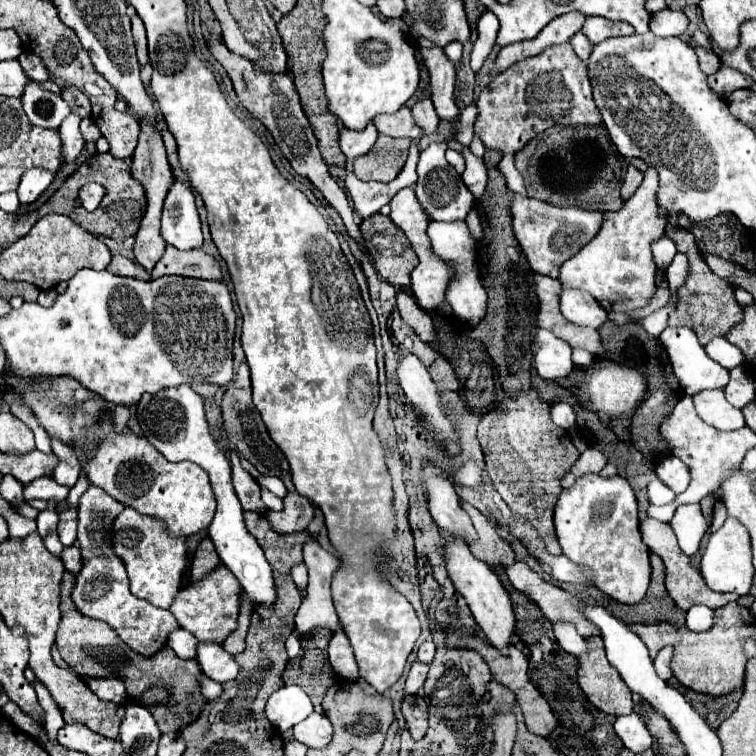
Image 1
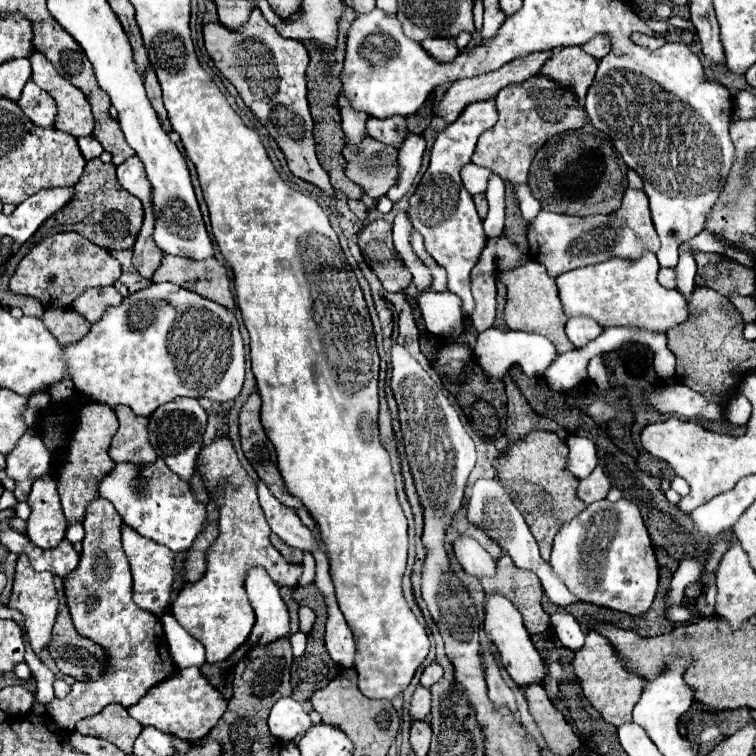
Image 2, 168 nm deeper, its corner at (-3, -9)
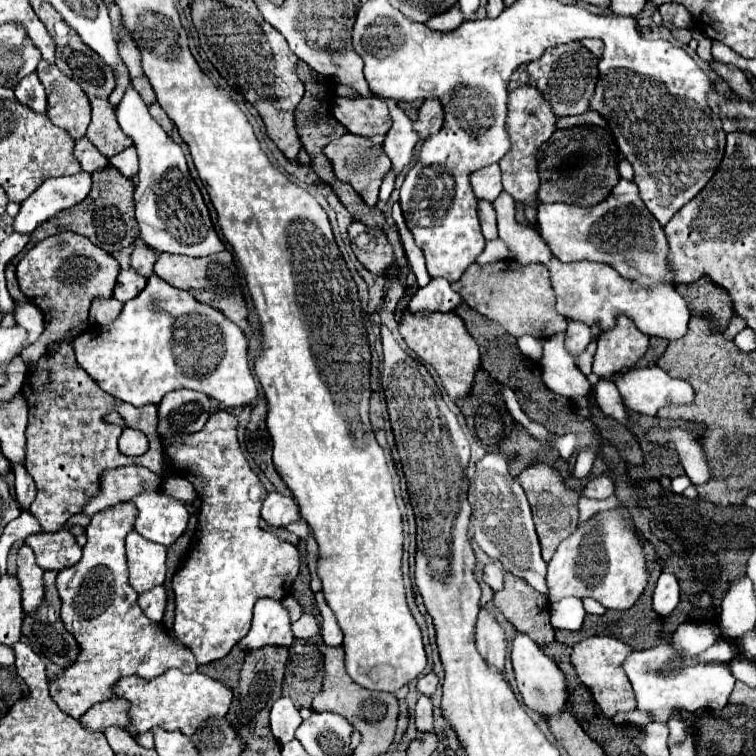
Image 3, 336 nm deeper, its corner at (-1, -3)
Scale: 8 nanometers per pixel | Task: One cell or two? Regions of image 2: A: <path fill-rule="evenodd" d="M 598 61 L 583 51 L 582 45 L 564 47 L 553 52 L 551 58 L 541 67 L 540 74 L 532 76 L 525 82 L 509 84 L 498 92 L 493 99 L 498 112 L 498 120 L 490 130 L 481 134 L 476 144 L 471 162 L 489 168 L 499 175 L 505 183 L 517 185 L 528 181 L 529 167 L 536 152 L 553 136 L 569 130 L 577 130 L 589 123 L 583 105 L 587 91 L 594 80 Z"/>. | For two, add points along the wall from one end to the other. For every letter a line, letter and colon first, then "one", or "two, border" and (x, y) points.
A: two, border (540, 74), (543, 73), (568, 87), (582, 104)

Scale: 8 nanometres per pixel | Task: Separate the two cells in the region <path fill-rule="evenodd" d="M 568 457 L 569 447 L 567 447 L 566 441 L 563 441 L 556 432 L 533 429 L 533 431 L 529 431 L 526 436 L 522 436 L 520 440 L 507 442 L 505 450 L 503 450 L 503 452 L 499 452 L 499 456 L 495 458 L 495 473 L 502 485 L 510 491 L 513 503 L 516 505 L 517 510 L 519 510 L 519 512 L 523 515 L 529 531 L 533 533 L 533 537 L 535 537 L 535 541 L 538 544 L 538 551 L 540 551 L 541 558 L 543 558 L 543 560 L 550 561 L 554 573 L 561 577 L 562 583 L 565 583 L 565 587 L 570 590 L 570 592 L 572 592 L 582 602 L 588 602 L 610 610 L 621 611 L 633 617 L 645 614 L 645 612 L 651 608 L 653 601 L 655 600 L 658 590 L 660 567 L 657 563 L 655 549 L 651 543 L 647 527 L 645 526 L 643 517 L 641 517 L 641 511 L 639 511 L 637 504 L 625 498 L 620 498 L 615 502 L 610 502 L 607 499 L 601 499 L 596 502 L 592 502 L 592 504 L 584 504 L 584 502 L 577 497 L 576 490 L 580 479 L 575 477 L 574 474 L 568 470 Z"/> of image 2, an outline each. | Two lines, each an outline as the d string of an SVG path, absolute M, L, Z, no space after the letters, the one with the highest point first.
M533 429L520 440L508 441L494 462L497 478L510 491L513 503L535 537L541 558L546 561L550 561L559 528L587 506L577 497L580 479L568 470L568 457L569 447L556 432Z
M625 498L615 502L607 499L592 502L568 523L563 524L554 538L550 563L554 573L565 583L565 587L582 602L636 617L645 614L655 600L660 574L655 549L639 507Z

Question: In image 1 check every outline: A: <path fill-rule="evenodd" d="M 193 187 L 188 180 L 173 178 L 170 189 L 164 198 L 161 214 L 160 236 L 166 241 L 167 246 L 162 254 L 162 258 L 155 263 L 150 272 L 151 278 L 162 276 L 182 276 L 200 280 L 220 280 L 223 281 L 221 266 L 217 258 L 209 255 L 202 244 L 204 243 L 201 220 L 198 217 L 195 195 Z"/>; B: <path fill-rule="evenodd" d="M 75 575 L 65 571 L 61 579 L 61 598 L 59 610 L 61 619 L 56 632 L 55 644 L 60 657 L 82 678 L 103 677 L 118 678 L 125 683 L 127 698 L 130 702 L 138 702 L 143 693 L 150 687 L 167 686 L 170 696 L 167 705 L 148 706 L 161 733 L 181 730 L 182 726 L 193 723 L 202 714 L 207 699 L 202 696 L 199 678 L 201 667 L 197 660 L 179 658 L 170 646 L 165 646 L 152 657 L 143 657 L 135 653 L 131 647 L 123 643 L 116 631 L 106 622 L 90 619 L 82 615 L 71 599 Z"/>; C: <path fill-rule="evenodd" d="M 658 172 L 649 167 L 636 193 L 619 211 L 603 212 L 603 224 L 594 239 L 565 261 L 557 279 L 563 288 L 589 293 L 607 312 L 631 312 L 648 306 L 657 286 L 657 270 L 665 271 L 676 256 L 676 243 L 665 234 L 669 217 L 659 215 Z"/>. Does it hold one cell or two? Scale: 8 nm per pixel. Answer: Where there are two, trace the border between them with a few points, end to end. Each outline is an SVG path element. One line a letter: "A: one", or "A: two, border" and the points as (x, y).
A: two, border (167, 245), (169, 244), (180, 249), (201, 248)
B: one
C: two, border (664, 235), (660, 235), (650, 244), (653, 262), (658, 269)

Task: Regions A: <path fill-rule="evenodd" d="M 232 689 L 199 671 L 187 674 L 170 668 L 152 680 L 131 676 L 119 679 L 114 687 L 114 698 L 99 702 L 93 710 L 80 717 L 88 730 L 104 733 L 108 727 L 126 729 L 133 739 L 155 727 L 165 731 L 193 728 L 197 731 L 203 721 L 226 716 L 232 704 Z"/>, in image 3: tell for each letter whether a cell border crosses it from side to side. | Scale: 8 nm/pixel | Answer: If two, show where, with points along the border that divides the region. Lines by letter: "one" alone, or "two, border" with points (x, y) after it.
A: two, border (114, 697), (122, 698), (127, 703), (126, 714), (129, 723), (126, 729)

